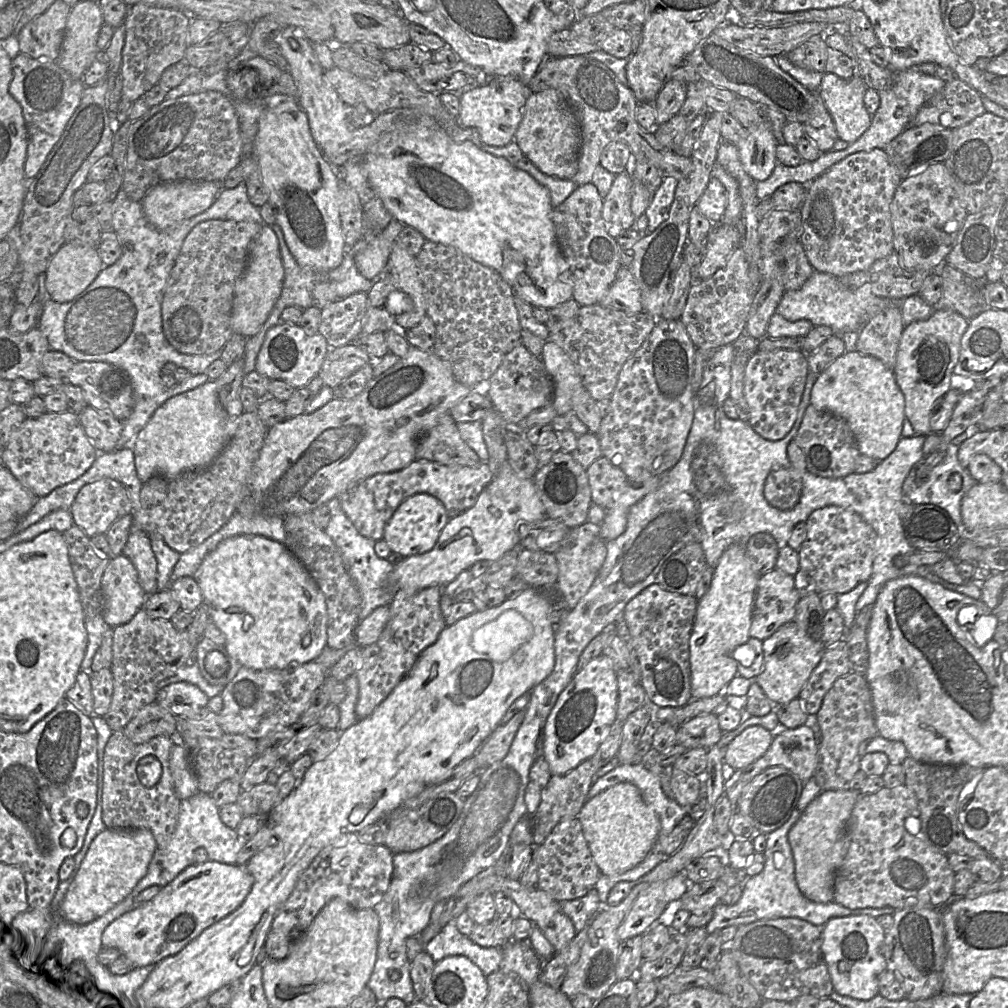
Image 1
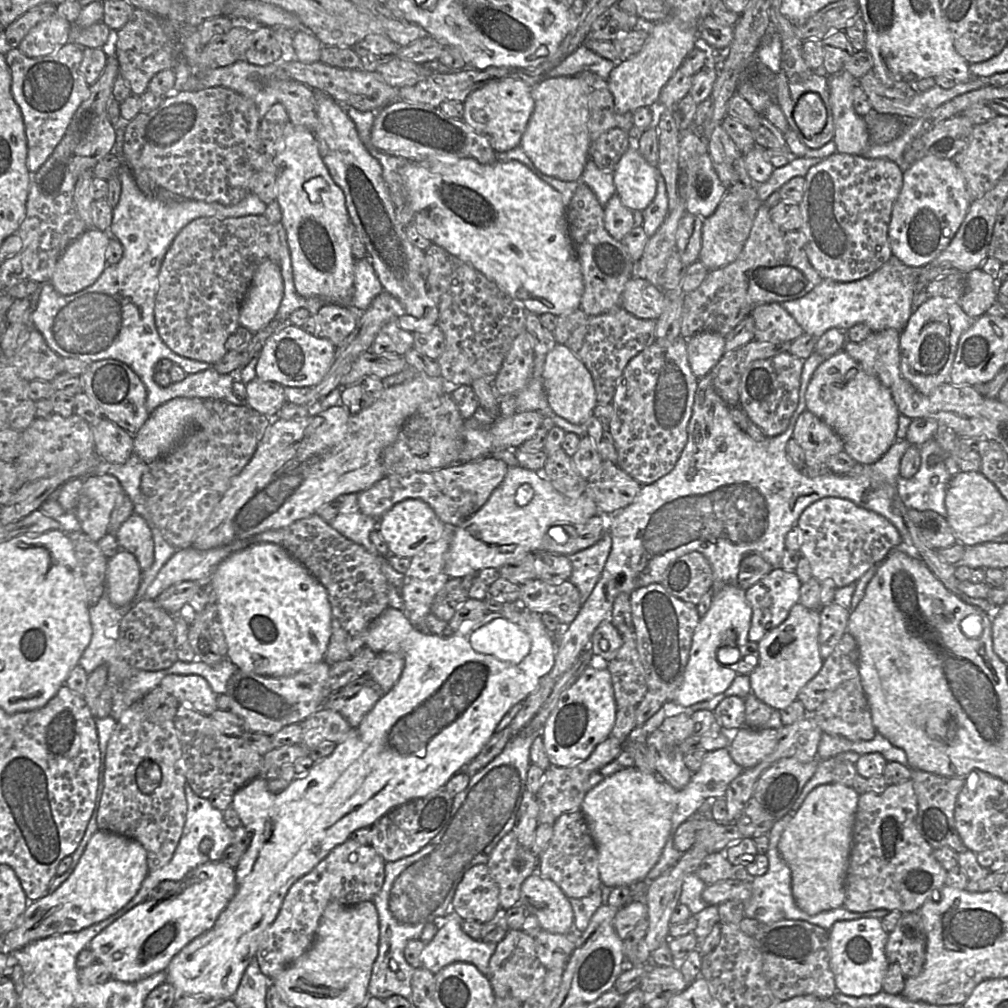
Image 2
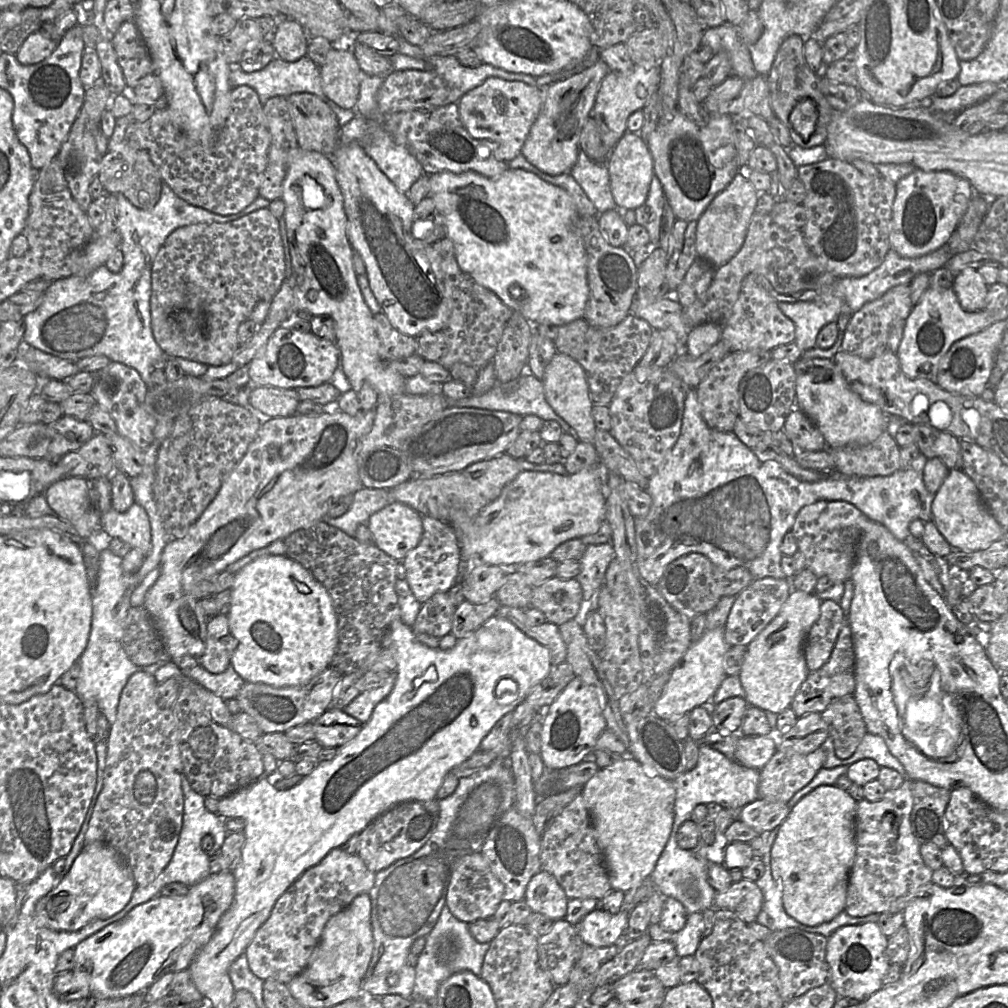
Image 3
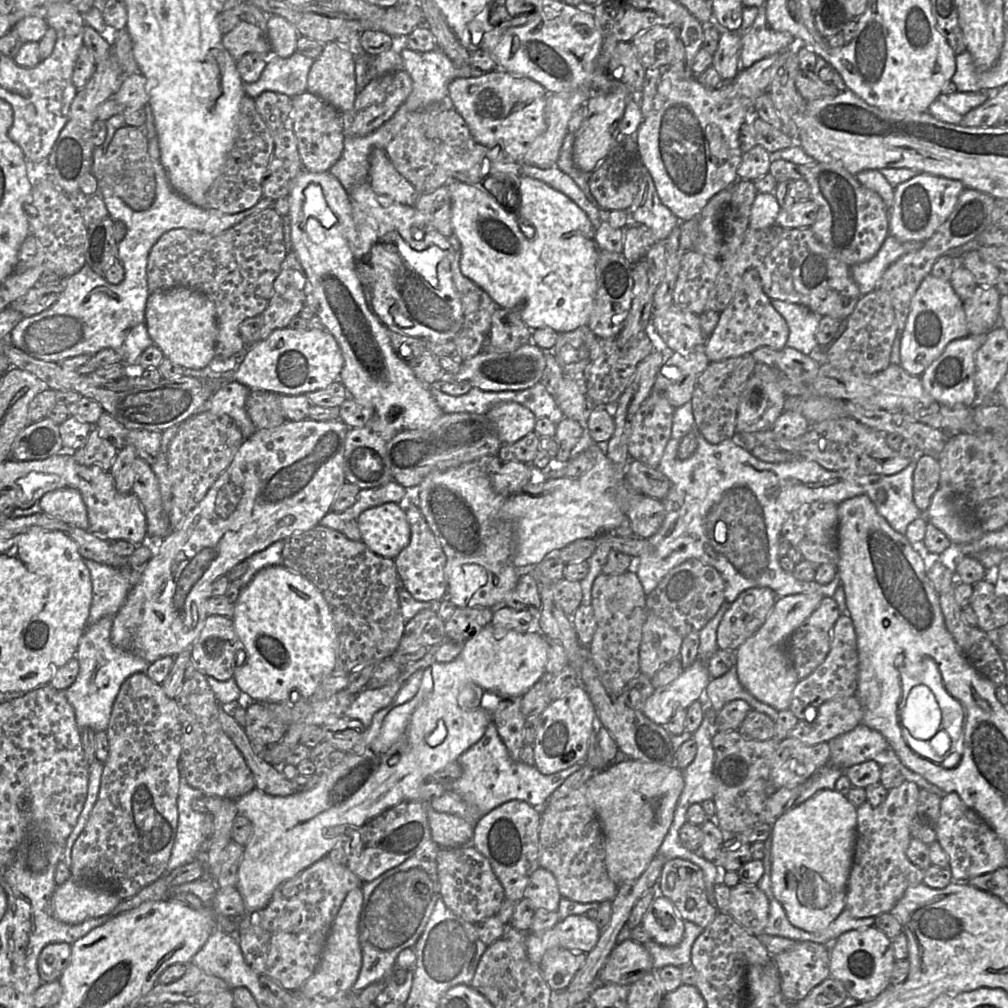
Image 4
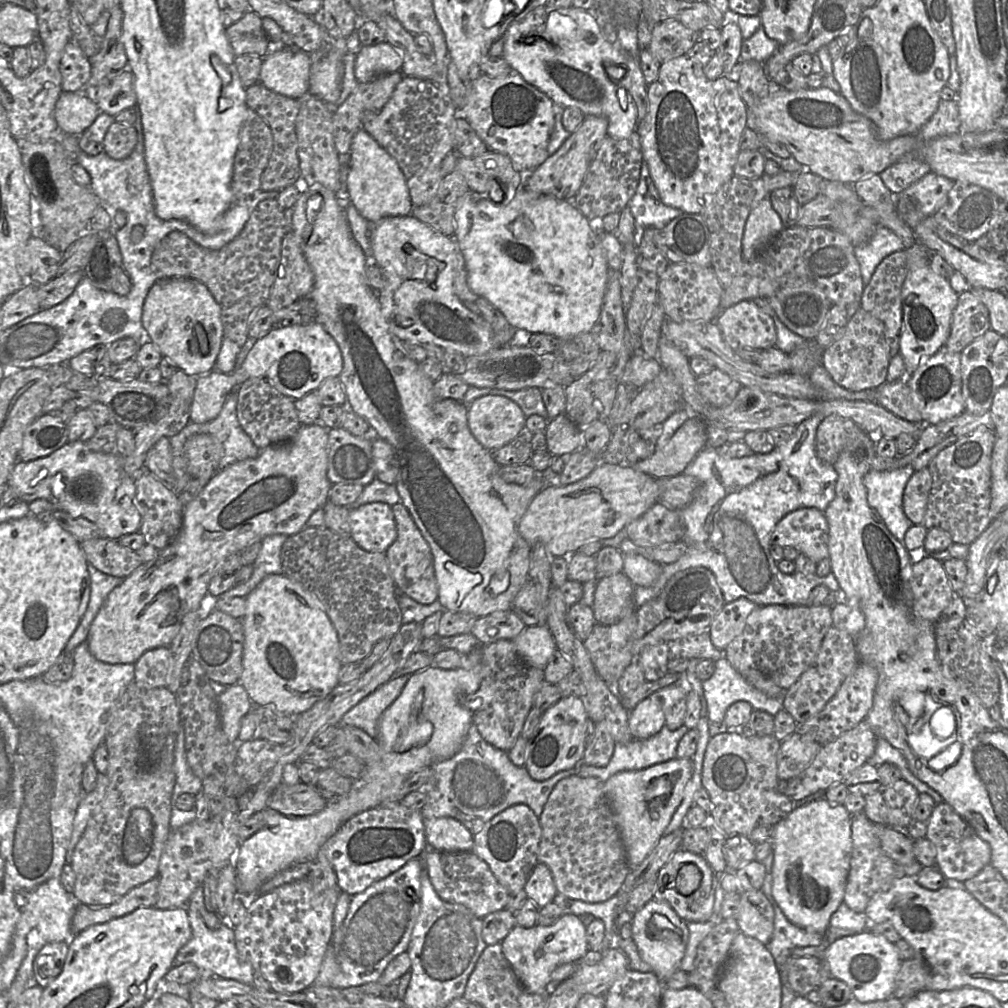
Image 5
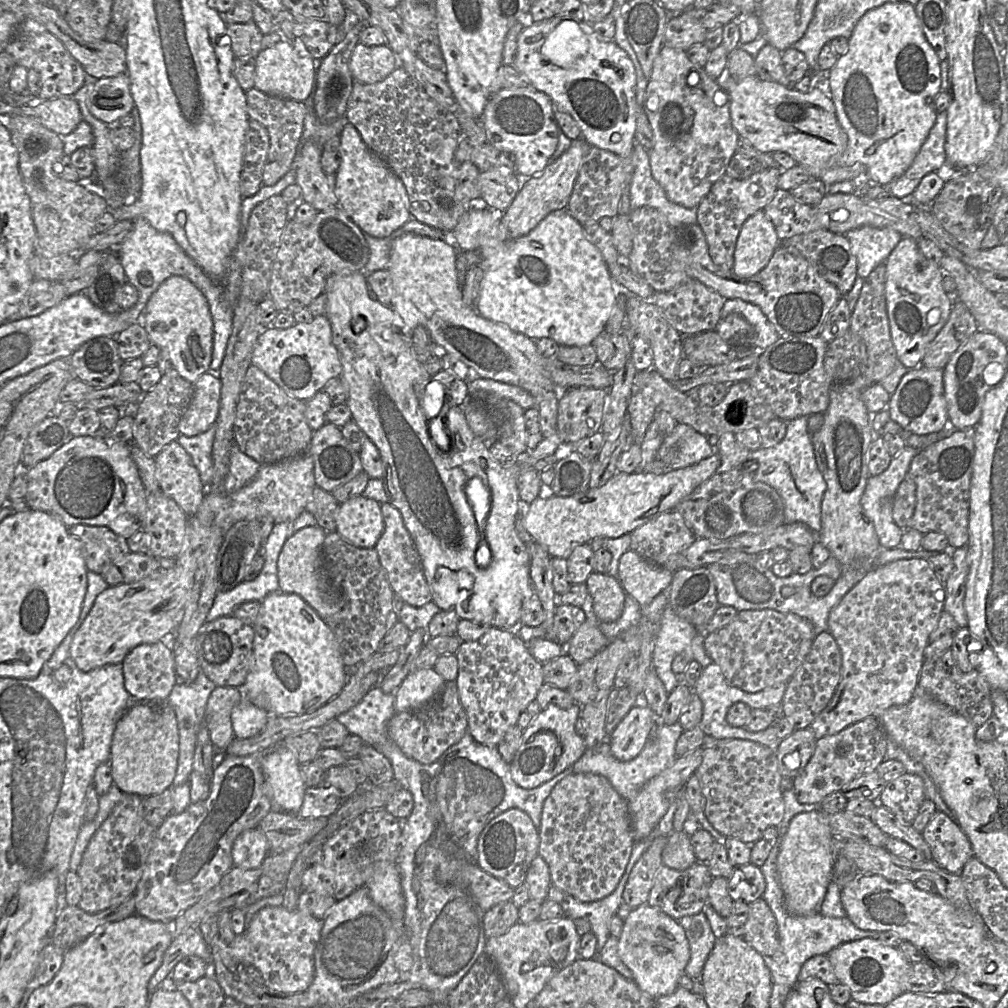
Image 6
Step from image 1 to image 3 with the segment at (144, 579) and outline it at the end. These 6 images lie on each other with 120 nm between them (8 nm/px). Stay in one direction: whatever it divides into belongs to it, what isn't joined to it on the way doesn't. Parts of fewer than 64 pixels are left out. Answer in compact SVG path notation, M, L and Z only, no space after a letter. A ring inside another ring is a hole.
M134 502L125 512L115 509L100 514L101 528L109 536L138 548L145 557L151 550L151 526L145 509Z

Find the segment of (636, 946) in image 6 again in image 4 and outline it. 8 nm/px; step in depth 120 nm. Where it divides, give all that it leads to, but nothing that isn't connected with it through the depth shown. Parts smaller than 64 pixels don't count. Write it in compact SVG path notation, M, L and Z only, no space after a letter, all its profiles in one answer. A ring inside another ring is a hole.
M657 896L641 922L651 939L663 946L676 946L684 934L684 920L673 903L665 896Z

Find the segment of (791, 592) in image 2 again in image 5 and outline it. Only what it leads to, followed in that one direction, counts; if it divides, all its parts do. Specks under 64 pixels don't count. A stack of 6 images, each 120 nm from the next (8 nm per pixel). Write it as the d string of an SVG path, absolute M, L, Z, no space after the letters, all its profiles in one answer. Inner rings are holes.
M744 597L724 603L708 629L712 644L723 651L742 633L747 617L757 607L760 606Z

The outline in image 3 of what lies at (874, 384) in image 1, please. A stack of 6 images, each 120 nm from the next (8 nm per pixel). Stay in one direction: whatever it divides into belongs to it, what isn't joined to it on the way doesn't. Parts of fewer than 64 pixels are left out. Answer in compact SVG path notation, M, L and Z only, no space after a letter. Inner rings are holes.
M801 357L793 363L796 374L795 408L804 412L816 425L825 438L827 447L840 448L850 444L869 444L888 429L889 417L877 405L864 401L853 392L845 380L840 368L832 359L804 359Z

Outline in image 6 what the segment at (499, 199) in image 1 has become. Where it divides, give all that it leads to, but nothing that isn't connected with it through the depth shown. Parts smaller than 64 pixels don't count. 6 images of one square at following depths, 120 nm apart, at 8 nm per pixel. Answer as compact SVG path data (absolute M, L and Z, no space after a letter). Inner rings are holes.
M482 199L471 200L470 203L472 208L467 210L461 217L459 223L453 230L453 234L457 240L460 250L477 251L481 257L479 266L483 271L483 277L480 283L480 290L478 294L477 312L482 317L496 323L504 324L513 332L523 334L533 340L550 338L557 344L563 346L581 347L592 344L596 337L605 330L613 308L618 302L618 290L600 251L587 238L583 225L578 222L567 210L556 210L548 214L527 235L511 241L499 240L499 225L504 212L494 208L489 208Z

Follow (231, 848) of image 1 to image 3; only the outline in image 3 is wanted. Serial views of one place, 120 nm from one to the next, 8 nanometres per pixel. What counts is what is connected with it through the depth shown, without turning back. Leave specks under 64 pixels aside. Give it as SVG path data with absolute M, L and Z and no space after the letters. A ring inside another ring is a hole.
M184 773L181 776L181 788L184 797L183 824L173 856L164 870L151 883L144 887L136 887L131 899L126 904L127 913L135 906L160 896L161 888L168 883L181 882L192 886L205 879L210 874L210 857L220 853L220 849L228 835L225 819L217 813L210 813L205 808L205 797L193 791ZM205 835L214 837L214 847L209 852L205 852L201 847L201 840Z

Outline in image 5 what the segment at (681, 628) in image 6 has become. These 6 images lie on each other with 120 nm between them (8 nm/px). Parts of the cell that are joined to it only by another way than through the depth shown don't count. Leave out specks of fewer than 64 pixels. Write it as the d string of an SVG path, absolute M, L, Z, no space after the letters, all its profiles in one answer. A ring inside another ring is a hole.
M707 631L669 642L668 644L670 659L682 657L689 660L696 658L709 659L716 662L723 657L723 651L712 644Z

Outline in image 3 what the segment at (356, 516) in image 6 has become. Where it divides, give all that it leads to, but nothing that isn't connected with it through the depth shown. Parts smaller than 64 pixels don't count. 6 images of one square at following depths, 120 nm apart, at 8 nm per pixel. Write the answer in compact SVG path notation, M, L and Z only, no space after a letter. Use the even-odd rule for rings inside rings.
M393 502L374 513L367 525L374 535L375 546L396 560L403 560L419 544L423 535L422 515L401 502Z

